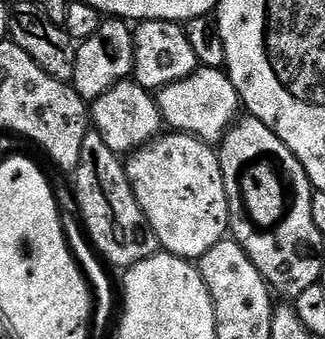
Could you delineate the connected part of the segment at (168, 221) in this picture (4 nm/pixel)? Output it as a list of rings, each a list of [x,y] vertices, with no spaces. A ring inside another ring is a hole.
[[[168,131],[131,154],[127,158],[126,168],[130,183],[134,187],[134,195],[163,252],[173,253],[175,257],[196,263],[202,255],[206,255],[206,251],[210,251],[210,247],[229,236],[228,200],[222,179],[222,167],[217,150],[209,142],[199,141],[188,133]]]

